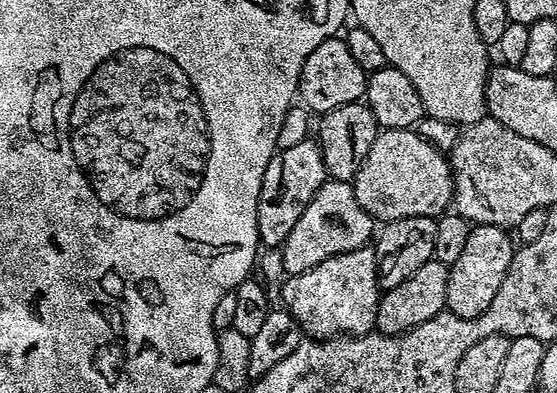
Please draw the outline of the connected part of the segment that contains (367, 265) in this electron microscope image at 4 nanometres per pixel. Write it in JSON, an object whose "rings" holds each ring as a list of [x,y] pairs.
{"rings":[[[366,247],[323,259],[311,271],[289,275],[282,287],[281,300],[301,324],[306,338],[324,339],[374,332],[382,292],[377,283],[377,250]]]}

